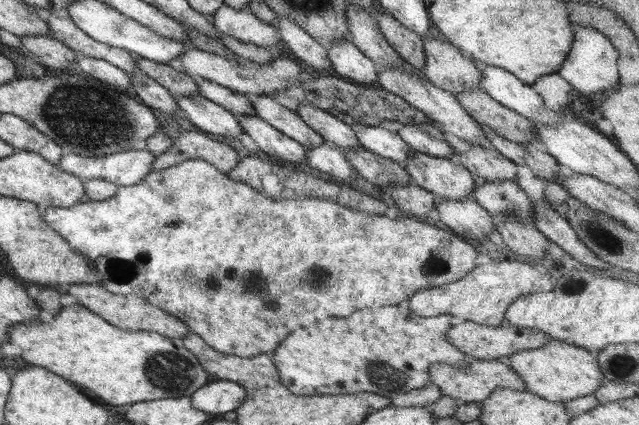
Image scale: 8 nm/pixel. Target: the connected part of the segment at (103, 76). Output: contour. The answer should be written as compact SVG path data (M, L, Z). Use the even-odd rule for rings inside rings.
M76 52L75 61L79 64L79 73L126 93L127 85L131 81L130 75L114 64L97 57L84 55L82 52Z

